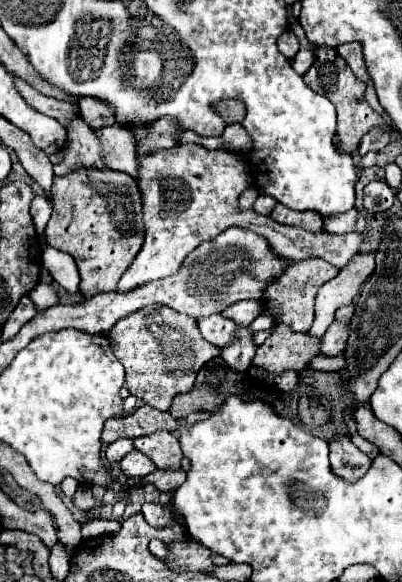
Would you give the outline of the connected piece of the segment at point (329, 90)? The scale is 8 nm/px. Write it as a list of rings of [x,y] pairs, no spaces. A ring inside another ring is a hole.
[[[316,47],[314,57],[316,57],[316,61],[304,73],[304,83],[310,89],[314,89],[316,93],[328,97],[336,105],[336,111],[338,111],[338,145],[336,145],[336,151],[352,155],[358,149],[358,143],[360,143],[362,135],[368,133],[372,127],[386,129],[386,121],[384,121],[382,115],[378,115],[366,103],[366,99],[364,99],[366,85],[354,77],[354,73],[346,65],[346,61],[342,61],[342,57],[336,53],[336,49],[332,49],[332,47]]]

